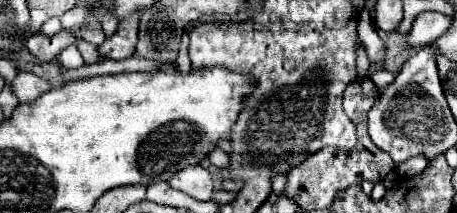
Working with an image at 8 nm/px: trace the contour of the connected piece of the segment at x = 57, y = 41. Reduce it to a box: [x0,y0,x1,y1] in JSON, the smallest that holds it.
[25,30,75,62]

